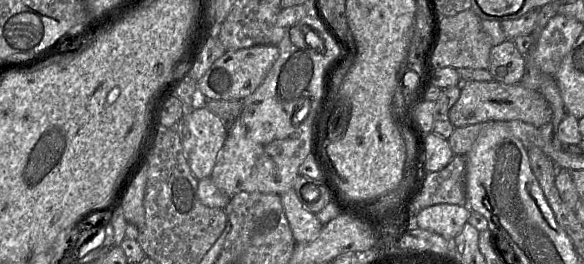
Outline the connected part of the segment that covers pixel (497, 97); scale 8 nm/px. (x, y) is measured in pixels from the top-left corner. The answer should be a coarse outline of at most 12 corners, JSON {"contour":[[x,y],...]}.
{"contour":[[462,81],[455,128],[520,120],[537,128],[552,109],[521,83]]}

